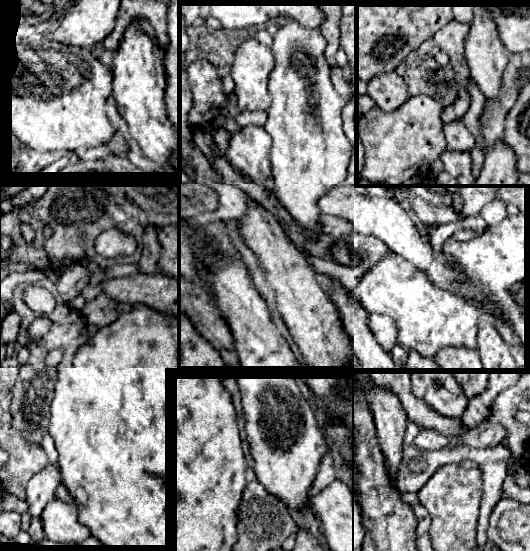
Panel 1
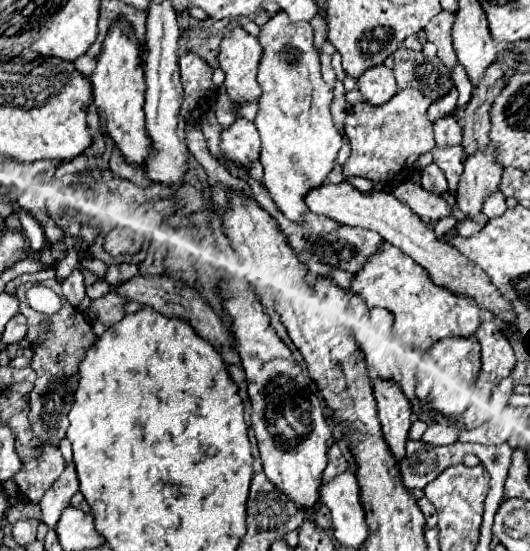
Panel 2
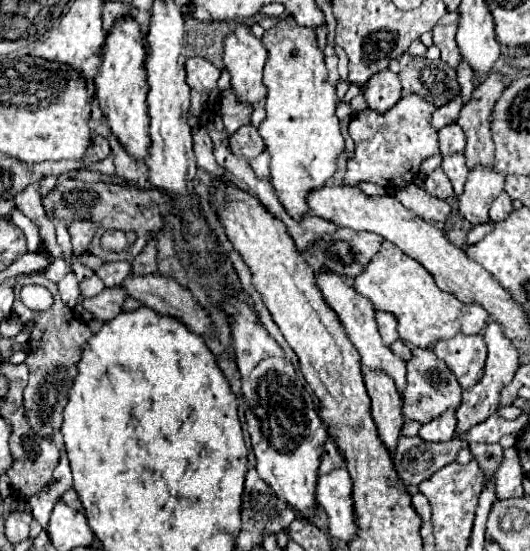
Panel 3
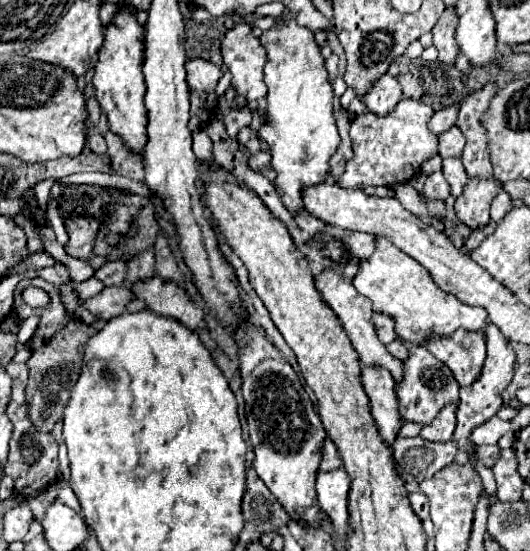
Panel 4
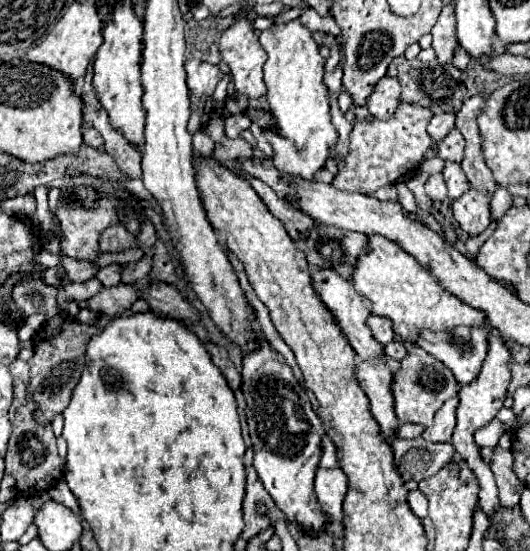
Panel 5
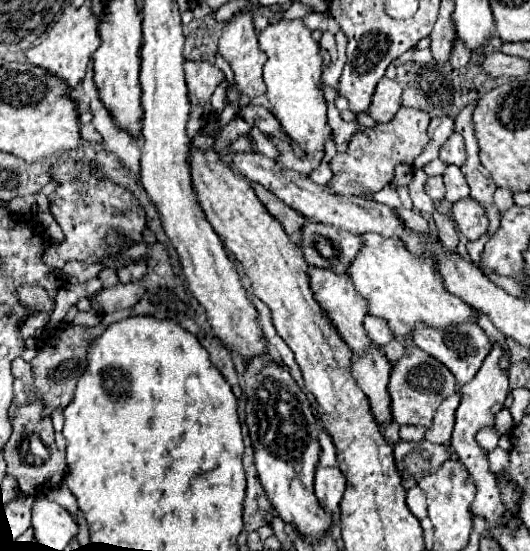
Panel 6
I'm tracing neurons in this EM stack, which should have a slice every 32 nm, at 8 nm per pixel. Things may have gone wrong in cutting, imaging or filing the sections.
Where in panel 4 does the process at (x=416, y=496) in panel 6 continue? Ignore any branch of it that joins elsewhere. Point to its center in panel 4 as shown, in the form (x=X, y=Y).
(x=420, y=504)

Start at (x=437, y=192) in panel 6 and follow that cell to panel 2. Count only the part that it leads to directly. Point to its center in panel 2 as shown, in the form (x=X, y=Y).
(x=433, y=179)

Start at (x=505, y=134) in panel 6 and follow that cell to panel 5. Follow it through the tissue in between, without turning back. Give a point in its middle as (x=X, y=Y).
(x=526, y=135)

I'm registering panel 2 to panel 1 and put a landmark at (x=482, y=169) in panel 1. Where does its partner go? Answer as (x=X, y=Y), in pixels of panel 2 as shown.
(x=471, y=160)

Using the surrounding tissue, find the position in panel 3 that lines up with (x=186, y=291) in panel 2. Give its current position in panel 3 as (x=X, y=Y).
(x=180, y=288)

